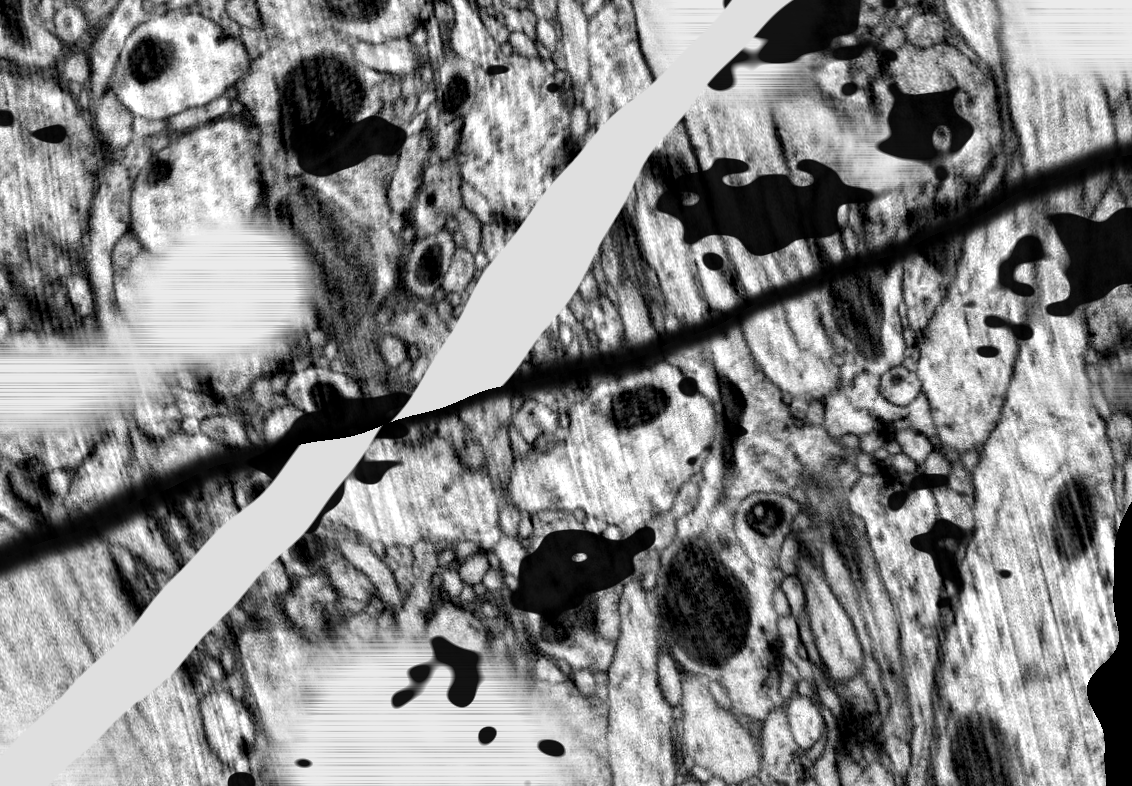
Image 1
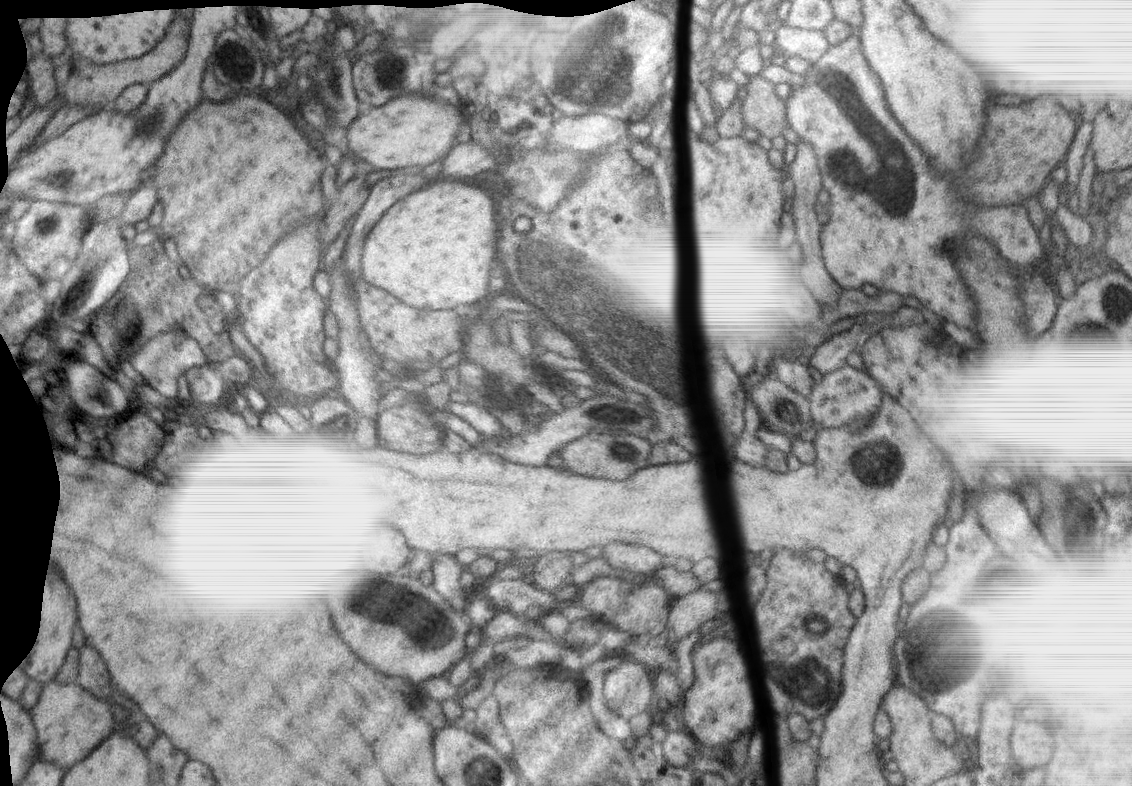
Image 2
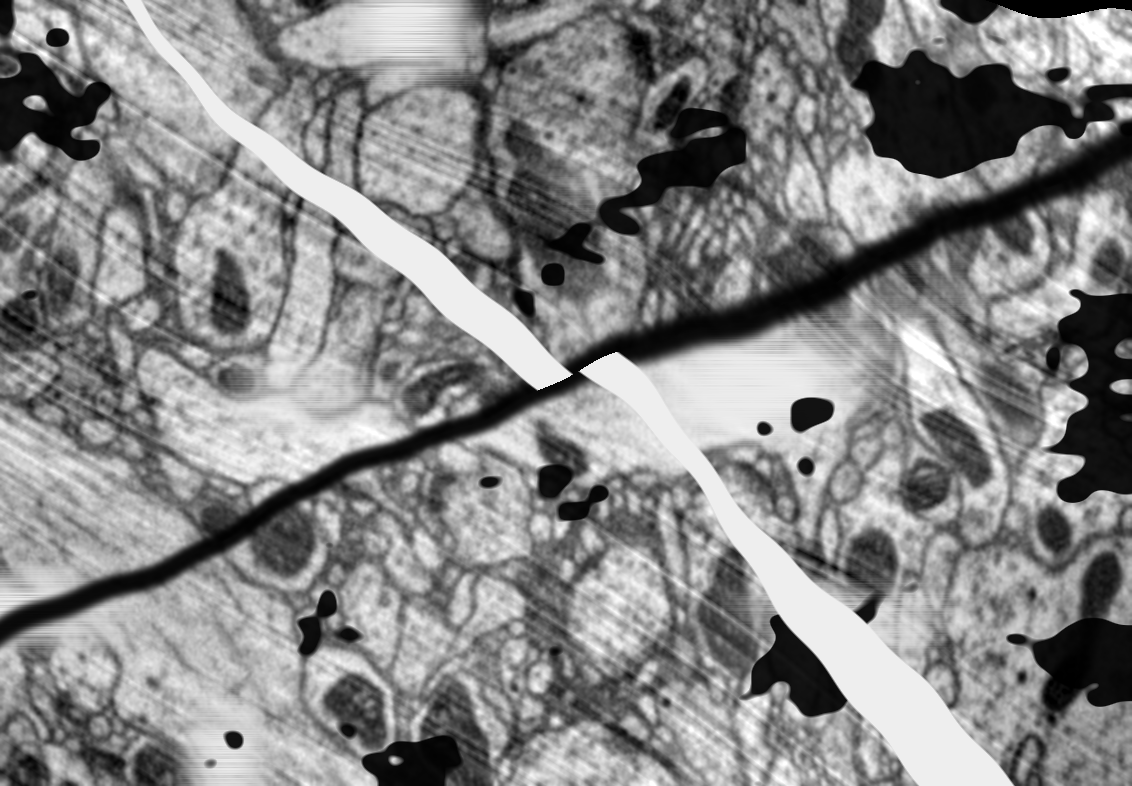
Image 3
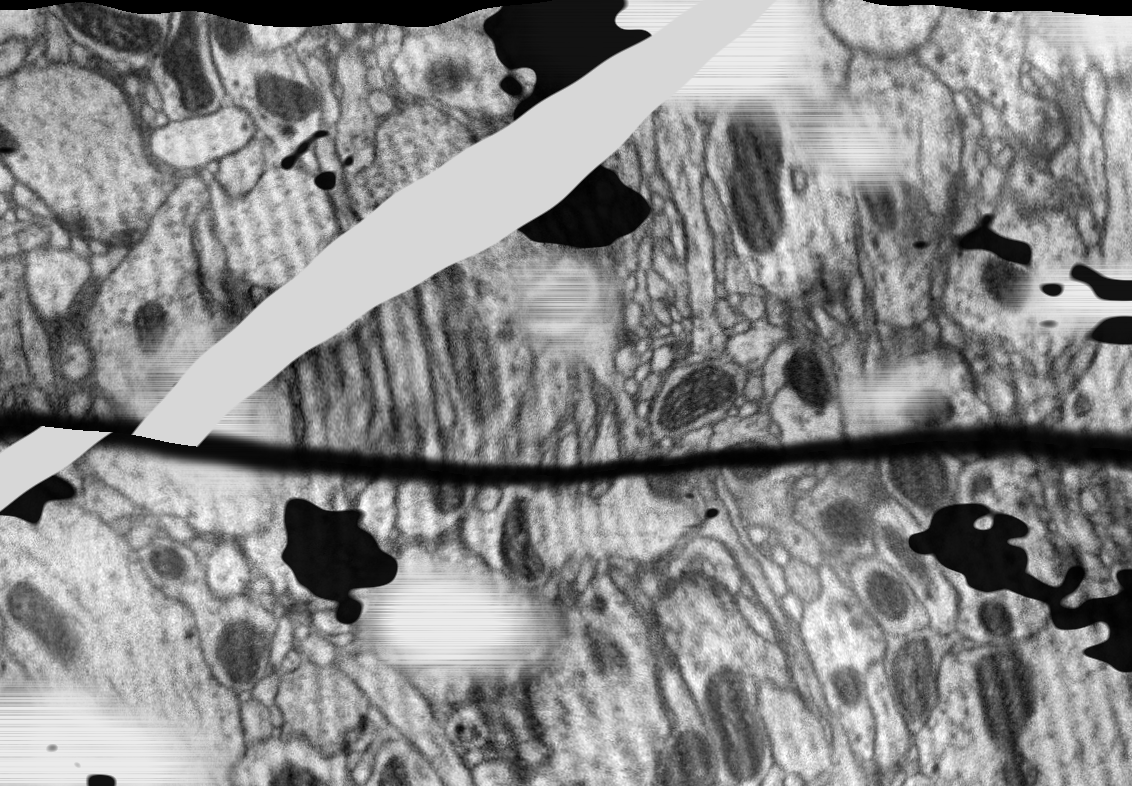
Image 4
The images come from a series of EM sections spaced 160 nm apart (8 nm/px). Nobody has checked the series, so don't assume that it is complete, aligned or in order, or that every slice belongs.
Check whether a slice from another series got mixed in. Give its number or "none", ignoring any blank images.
none

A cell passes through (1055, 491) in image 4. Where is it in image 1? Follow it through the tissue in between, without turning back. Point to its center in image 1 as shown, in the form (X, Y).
(953, 510)

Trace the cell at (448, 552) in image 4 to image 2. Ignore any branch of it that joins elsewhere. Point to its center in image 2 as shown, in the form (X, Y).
(641, 609)

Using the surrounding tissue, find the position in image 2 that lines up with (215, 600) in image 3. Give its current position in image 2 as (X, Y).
(337, 708)

